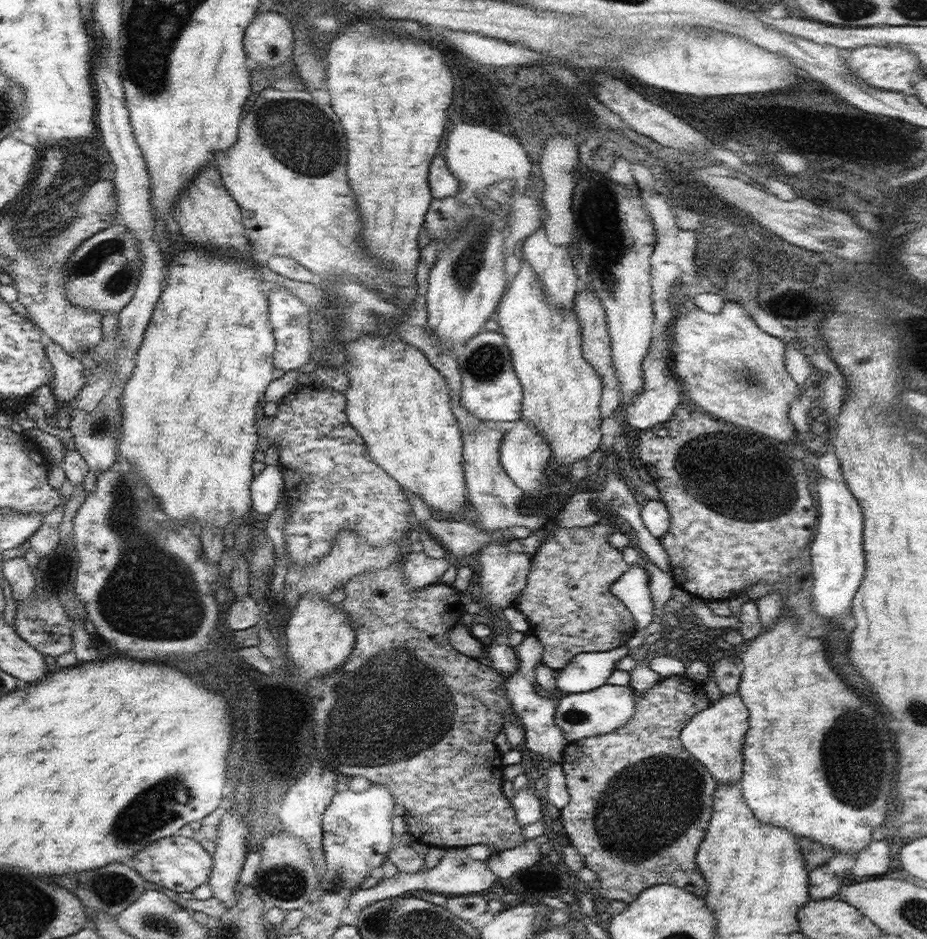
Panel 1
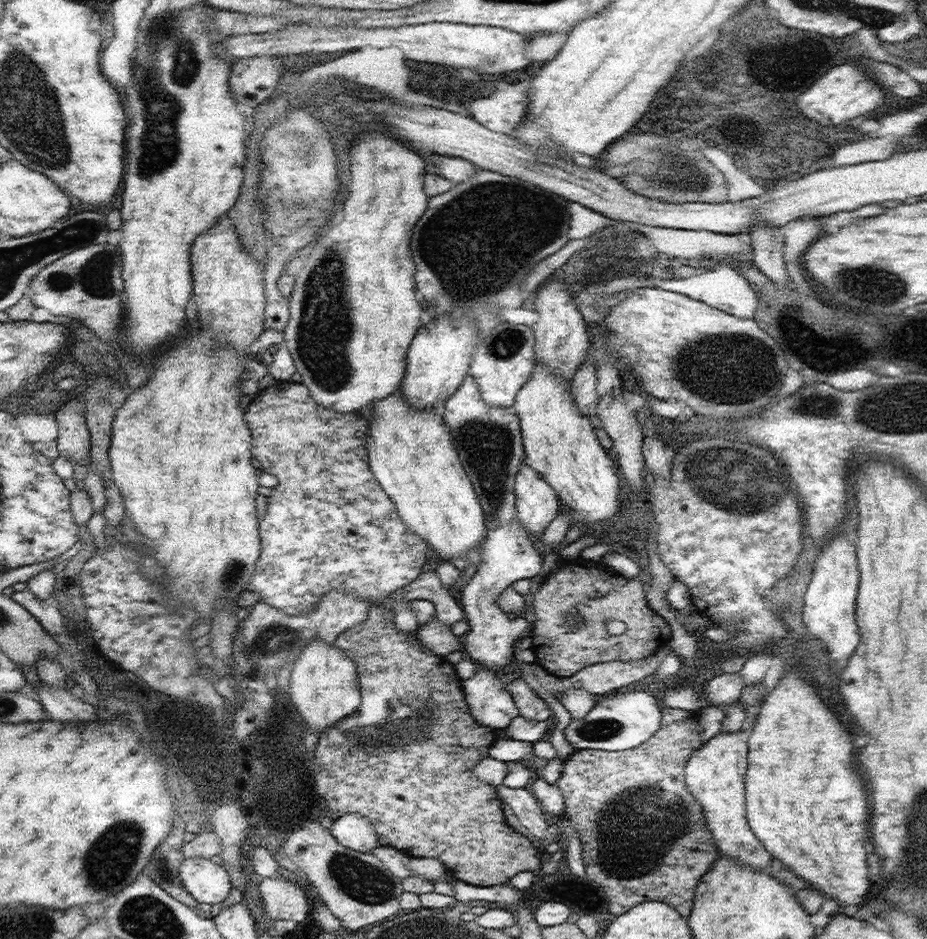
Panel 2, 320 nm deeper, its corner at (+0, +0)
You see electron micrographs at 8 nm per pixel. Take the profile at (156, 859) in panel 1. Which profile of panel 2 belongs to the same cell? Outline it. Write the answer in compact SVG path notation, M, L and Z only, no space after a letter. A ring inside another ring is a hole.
M185 858L180 865L184 888L198 901L219 907L232 890L228 871L209 858Z

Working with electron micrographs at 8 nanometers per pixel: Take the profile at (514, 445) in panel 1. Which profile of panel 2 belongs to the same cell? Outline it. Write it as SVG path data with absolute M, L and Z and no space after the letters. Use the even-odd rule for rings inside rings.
M526 462L515 476L515 503L521 525L536 540L562 507L555 490Z

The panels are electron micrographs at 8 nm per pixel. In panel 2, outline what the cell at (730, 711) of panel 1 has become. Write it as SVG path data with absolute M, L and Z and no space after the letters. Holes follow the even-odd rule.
M742 728L738 732L719 732L713 736L688 759L685 766L685 783L686 788L702 807L707 829L714 837L717 849L721 854L725 854L734 860L739 860L744 866L751 866L753 870L762 870L770 864L772 856L764 850L756 835L752 832L747 821L745 809L745 778L747 773L747 754L749 748L746 740L740 738L740 734L745 730Z

